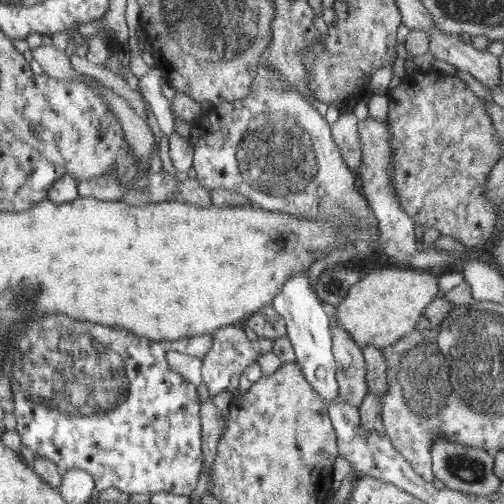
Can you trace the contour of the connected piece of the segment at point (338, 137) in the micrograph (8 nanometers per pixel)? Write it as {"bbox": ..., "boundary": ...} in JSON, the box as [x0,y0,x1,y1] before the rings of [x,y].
{"bbox":[331,112,362,174],"boundary":[[[353,112],[340,115],[338,120],[331,124],[334,142],[338,145],[345,163],[355,174],[362,164],[362,147],[357,128],[358,120]]]}

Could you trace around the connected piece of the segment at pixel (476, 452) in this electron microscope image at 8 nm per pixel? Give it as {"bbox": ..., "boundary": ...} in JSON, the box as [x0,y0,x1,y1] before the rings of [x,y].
{"bbox":[430,438,502,495],"boundary":[[[437,438],[431,446],[430,454],[434,476],[442,480],[449,492],[460,491],[470,495],[489,495],[497,492],[502,480],[496,476],[493,453],[452,442],[448,438]]]}

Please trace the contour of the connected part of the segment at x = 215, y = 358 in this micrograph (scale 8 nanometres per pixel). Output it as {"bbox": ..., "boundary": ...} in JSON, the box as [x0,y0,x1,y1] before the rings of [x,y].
{"bbox":[202,325,260,396],"boundary":[[[235,325],[222,326],[211,334],[213,348],[202,358],[202,377],[209,394],[215,396],[229,388],[232,376],[241,376],[250,364],[257,362],[260,353],[257,346],[252,345],[248,339],[244,328],[237,328]]]}

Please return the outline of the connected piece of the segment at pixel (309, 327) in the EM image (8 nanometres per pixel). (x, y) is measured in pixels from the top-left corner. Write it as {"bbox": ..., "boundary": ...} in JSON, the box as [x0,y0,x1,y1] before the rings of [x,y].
{"bbox":[270,272,339,406],"boundary":[[[310,272],[292,274],[281,293],[270,304],[284,319],[287,337],[293,346],[296,362],[306,378],[306,382],[323,398],[327,406],[338,396],[339,385],[336,381],[336,361],[332,352],[331,328],[329,319],[323,310],[323,304],[310,284]]]}

